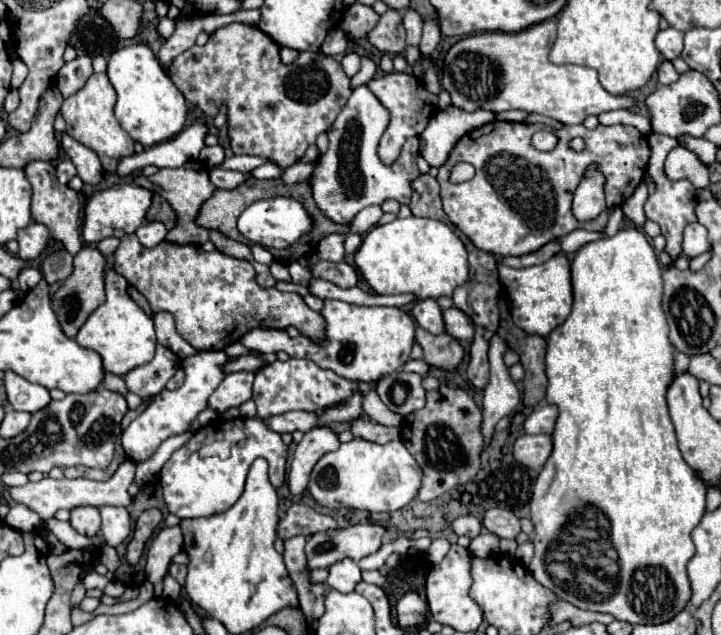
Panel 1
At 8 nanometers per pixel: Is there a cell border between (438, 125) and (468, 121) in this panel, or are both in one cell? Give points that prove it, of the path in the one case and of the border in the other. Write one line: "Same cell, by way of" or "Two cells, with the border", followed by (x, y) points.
Same cell, by way of (454, 124)

